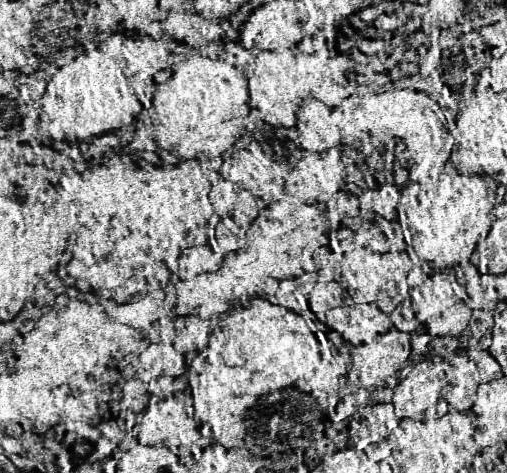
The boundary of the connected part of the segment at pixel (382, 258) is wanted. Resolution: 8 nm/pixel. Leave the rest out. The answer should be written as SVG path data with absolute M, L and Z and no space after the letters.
M357 247L355 251L347 253L341 259L341 279L343 285L349 289L349 295L355 303L367 303L383 313L391 313L391 309L407 297L407 269L403 263L403 257L399 253L387 251L387 253L369 253L363 247Z

